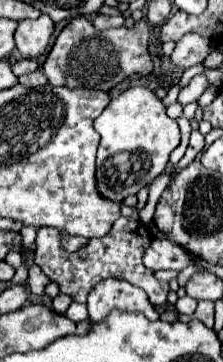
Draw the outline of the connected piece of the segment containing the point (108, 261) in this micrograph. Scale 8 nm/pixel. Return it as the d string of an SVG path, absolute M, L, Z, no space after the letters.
M119 218L111 232L103 238L95 238L89 240L83 248L79 248L77 252L67 252L63 246L63 236L57 228L51 226L43 226L37 230L37 248L35 248L35 262L43 268L45 276L49 280L59 282L59 290L63 294L69 294L75 302L87 302L87 296L91 292L93 286L97 286L101 280L107 278L119 278L119 280L127 280L129 284L141 288L147 292L149 302L155 306L163 306L167 304L167 290L169 284L167 282L159 282L151 270L145 268L143 264L143 254L147 250L147 246L151 244L153 236L149 232L149 228L139 222L139 220L129 220L129 218Z

